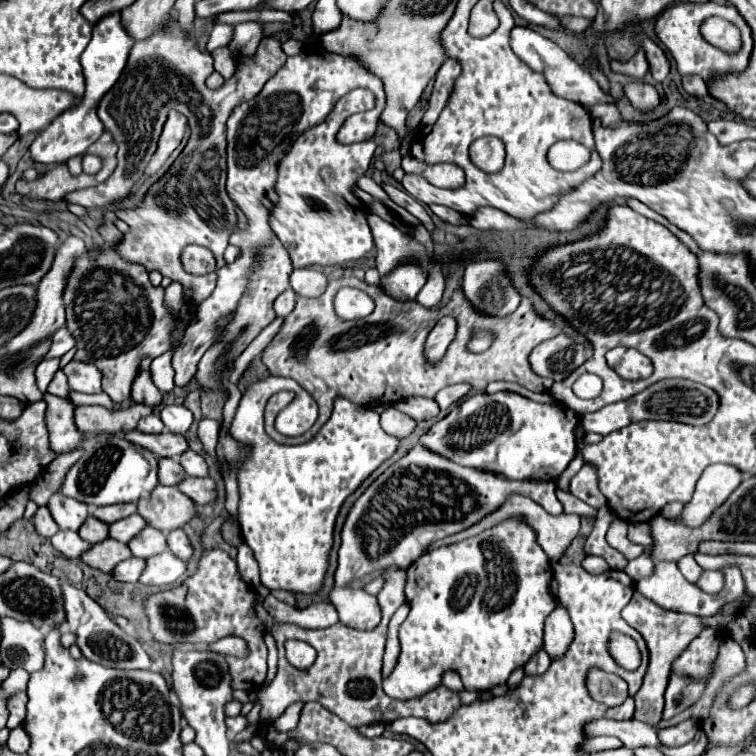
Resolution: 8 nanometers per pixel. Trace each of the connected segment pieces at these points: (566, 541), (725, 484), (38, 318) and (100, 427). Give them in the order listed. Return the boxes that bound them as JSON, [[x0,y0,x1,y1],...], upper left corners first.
[[459,495,579,563],[673,465,743,527],[1,235,87,361],[75,405,153,439]]

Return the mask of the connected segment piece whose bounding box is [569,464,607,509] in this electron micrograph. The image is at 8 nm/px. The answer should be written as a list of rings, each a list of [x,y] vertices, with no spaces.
[[[584,464],[581,470],[571,479],[569,489],[575,497],[589,503],[591,507],[599,509],[605,505],[605,497],[599,491],[597,470],[593,465]]]

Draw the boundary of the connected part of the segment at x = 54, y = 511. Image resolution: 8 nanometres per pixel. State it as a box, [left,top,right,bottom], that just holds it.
[47,493,87,531]

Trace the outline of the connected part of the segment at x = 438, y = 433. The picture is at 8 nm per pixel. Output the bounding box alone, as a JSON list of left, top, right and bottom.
[421,391,581,481]

